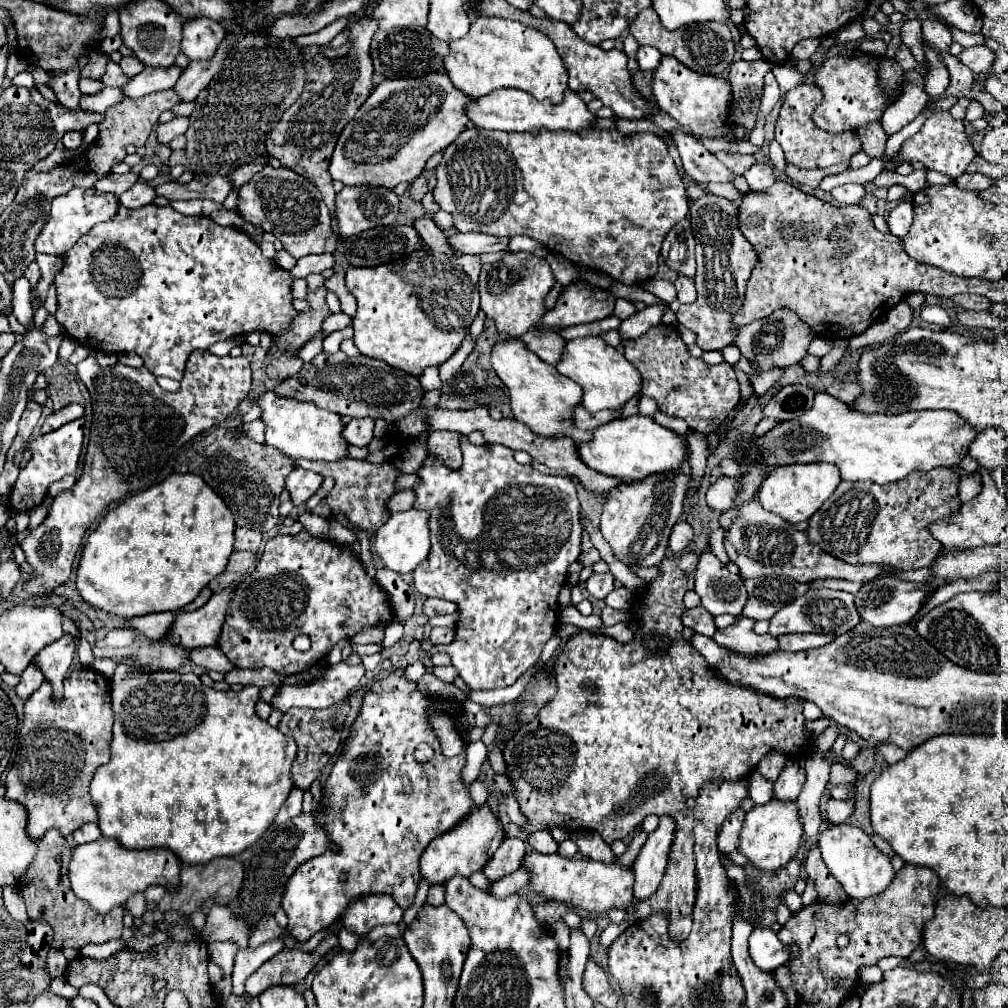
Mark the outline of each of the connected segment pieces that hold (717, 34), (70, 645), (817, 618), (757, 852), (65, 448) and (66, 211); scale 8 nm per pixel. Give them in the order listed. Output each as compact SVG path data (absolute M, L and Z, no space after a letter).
M652 8L640 10L640 14L632 20L630 34L638 40L638 44L654 46L662 54L670 54L670 56L678 58L684 66L688 66L688 68L692 68L694 72L700 72L700 74L724 76L730 70L730 64L732 64L734 54L736 54L732 30L730 30L728 24L722 24L722 22L696 22L696 24L688 24L684 28L678 28L678 30L670 32L660 24L660 20L658 20L658 16Z
M66 634L60 640L46 646L44 650L40 650L36 654L36 658L32 658L32 664L36 664L36 668L40 668L40 672L44 674L44 680L52 684L54 702L64 698L62 682L64 682L64 678L68 674L68 668L72 664L74 646L76 646L74 638Z
M808 590L804 596L796 598L782 610L774 614L770 620L770 634L780 636L780 634L800 634L800 632L818 632L818 634L844 634L852 630L856 624L860 624L860 614L854 606L854 594L848 592L838 592L838 590Z
M770 800L764 806L754 806L746 812L744 826L740 830L740 842L738 852L742 852L750 866L772 872L784 866L788 860L794 858L802 844L802 824L798 820L798 808L796 802L778 802Z
M84 418L72 420L50 434L44 434L36 440L30 440L28 448L34 452L34 458L24 468L20 468L20 476L14 482L12 492L8 496L8 508L12 512L28 512L44 502L44 498L48 494L48 486L52 482L60 480L66 474L76 474L82 442L84 442Z
M74 188L68 194L56 196L52 200L52 208L50 208L44 228L36 236L34 250L42 254L64 254L78 242L82 234L92 230L92 226L114 218L116 210L118 210L118 198L114 194L96 192L92 188Z

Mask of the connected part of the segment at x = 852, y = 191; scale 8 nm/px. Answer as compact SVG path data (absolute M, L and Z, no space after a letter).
M842 184L832 190L832 198L838 200L840 204L848 204L848 206L858 206L860 200L864 198L864 194L866 194L866 190L860 184Z

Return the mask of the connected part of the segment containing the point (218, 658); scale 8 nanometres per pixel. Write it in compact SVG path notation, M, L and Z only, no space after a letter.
M206 646L200 650L192 650L190 660L194 660L194 664L202 666L204 670L216 670L224 674L234 668L232 662L222 654L222 650L218 650L218 646Z

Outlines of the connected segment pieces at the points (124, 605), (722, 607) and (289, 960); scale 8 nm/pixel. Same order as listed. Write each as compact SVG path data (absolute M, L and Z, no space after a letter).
M170 474L160 484L138 492L110 510L98 528L88 536L80 554L76 588L84 602L126 618L152 612L176 612L184 608L196 594L208 586L212 578L222 574L228 556L234 550L234 518L224 500L206 486L196 474Z
M700 554L696 568L696 594L702 606L712 614L732 614L740 616L748 600L744 590L744 580L738 574L728 572L728 568L712 554Z
M326 936L314 952L302 950L282 950L274 958L270 958L264 966L260 966L248 980L246 992L256 996L262 994L270 986L294 986L318 964L318 960L338 944L336 936Z

